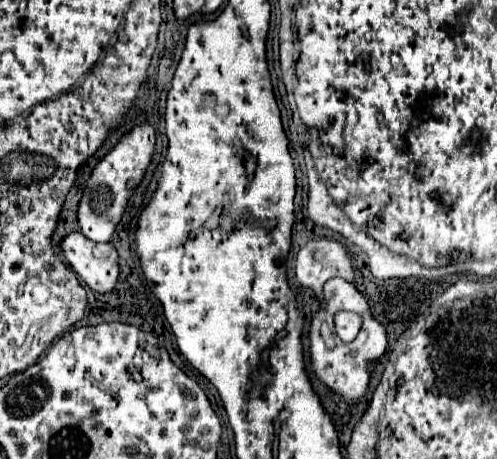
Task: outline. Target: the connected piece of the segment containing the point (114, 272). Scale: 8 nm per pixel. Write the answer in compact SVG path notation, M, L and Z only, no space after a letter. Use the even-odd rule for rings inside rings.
M68 233L60 251L74 273L94 291L106 293L118 279L118 253L110 243L94 243L82 233Z

